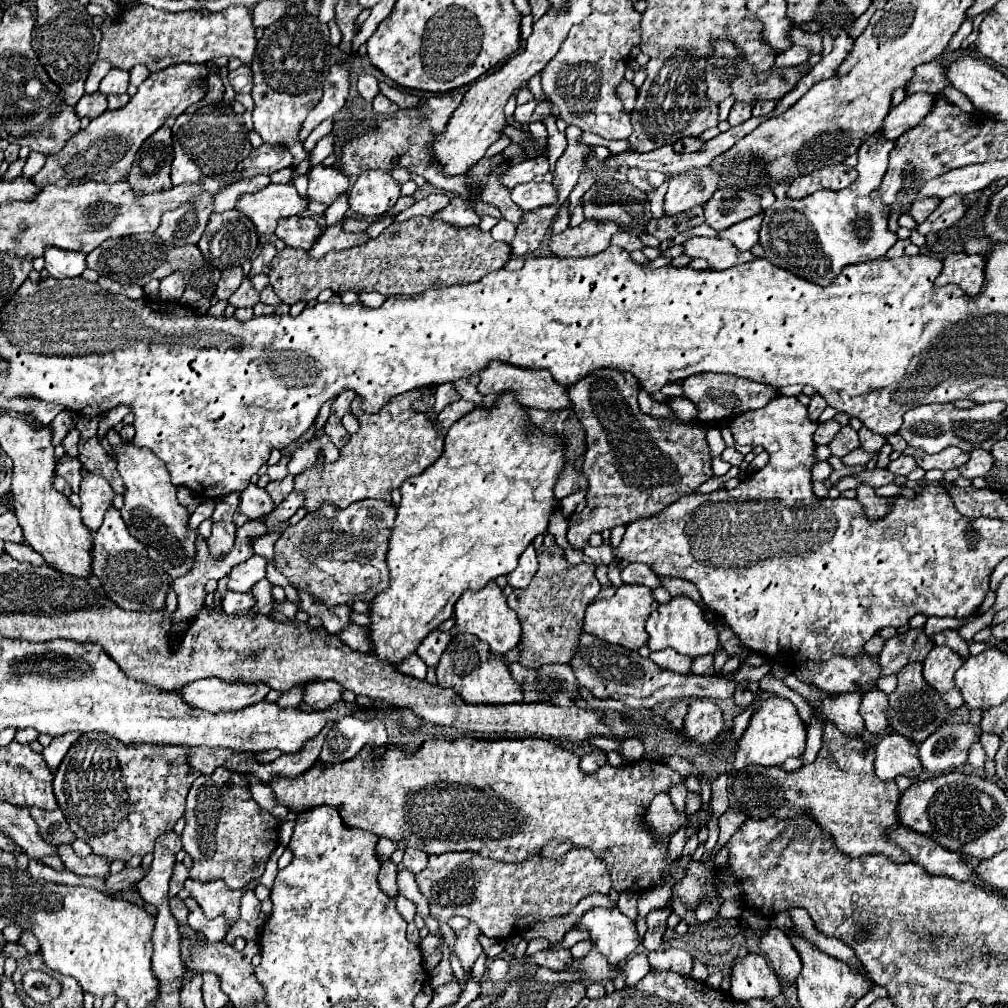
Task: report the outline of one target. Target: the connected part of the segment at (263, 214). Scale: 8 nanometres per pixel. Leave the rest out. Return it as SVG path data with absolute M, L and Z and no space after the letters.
M270 183L258 193L246 193L244 197L240 197L234 209L244 213L256 225L258 235L272 235L278 219L304 213L308 209L308 201L298 197L292 183Z

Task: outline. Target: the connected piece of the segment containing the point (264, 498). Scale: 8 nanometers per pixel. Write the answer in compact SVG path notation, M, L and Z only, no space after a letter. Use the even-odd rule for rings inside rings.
M248 485L242 493L240 493L240 501L238 501L238 511L244 513L248 519L258 519L266 513L270 513L274 509L272 499L268 497L268 493L264 489L260 489L258 485Z

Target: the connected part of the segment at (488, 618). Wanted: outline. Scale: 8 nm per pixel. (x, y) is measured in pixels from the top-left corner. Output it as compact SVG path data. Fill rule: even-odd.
M490 581L480 591L464 591L460 595L460 601L454 605L454 617L456 617L456 633L472 633L480 641L490 645L492 653L506 653L520 641L520 621L516 613L508 607L506 597L502 595L500 587Z

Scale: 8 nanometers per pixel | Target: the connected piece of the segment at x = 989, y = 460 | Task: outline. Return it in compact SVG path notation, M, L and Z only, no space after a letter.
M974 449L974 451L970 451L970 461L966 465L958 467L958 471L966 479L976 479L976 477L986 477L988 471L992 469L992 465L994 465L994 457L990 451Z

